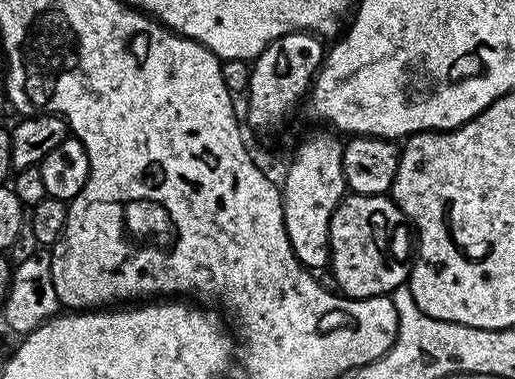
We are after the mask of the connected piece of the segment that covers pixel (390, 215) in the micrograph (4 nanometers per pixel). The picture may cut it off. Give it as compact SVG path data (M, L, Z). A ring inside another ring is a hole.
M347 193L339 202L336 212L330 221L330 265L329 273L334 273L333 285L348 298L375 298L381 294L393 295L397 286L407 285L410 276L410 266L397 262L390 255L390 241L398 230L398 225L404 222L402 210L394 202L393 197L386 194L355 194Z

